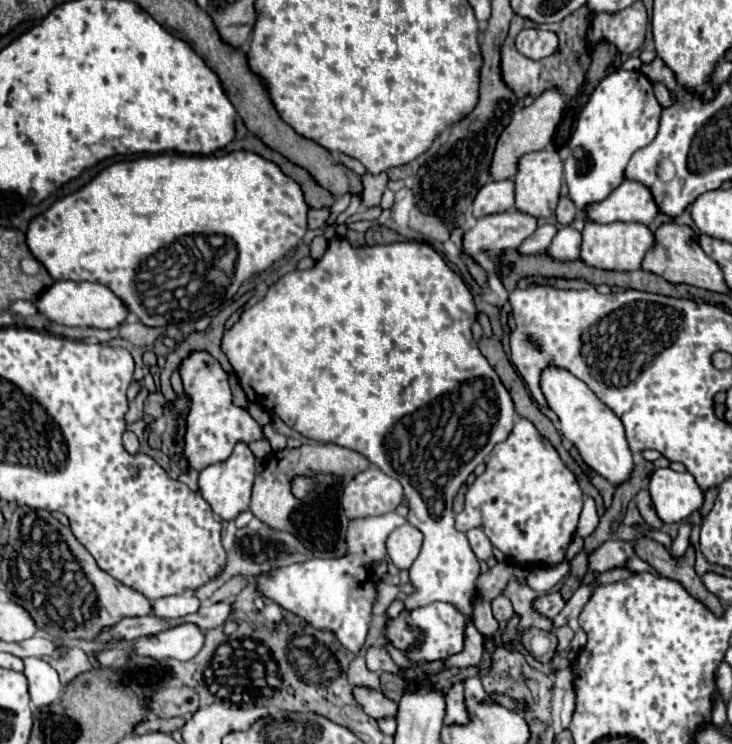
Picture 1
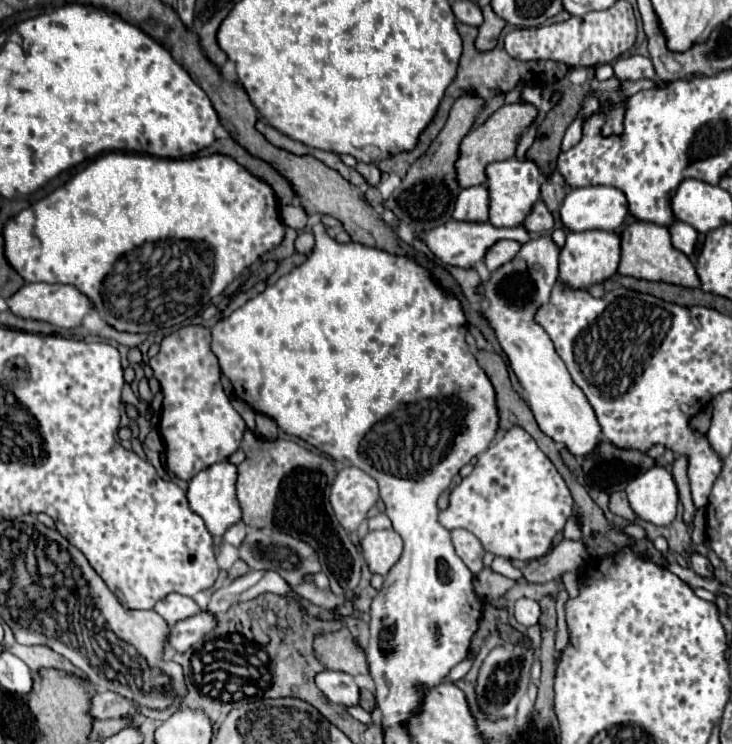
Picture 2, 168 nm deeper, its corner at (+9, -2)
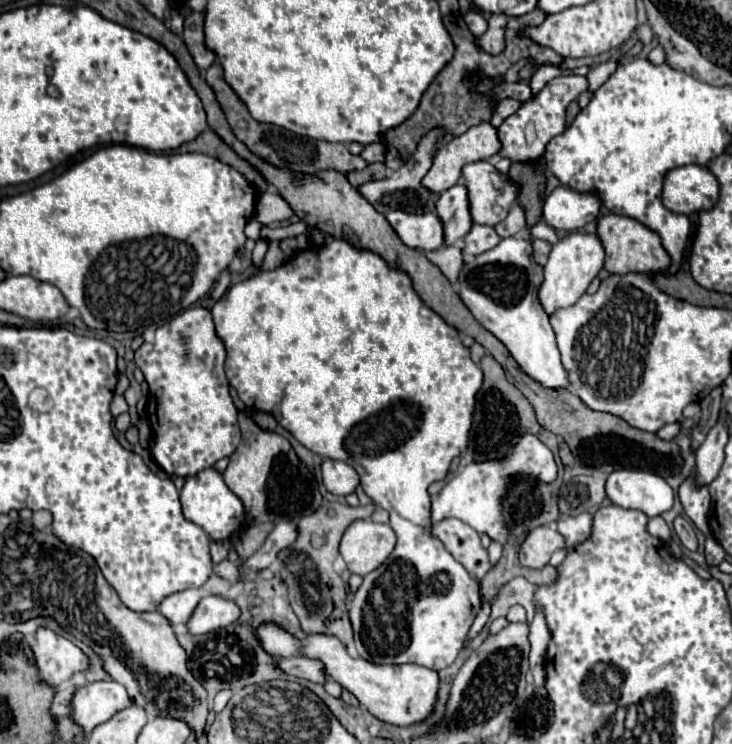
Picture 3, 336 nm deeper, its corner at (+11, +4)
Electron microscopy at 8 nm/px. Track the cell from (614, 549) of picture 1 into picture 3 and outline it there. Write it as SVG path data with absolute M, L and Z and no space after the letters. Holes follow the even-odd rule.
M549 526L533 528L521 544L521 564L527 568L543 568L551 554L563 546L565 540L559 532L551 530Z

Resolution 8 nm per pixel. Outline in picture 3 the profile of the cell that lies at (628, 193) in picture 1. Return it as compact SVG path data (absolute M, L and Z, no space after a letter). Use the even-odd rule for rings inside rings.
M557 186L543 202L543 220L547 226L551 226L555 230L579 230L585 226L585 222L597 220L599 210L601 210L601 202L595 194L577 192L567 186Z

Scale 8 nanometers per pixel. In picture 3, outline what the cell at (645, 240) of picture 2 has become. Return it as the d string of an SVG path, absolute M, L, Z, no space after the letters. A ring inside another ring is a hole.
M603 214L597 218L597 238L605 246L605 270L613 274L627 274L627 272L663 272L669 266L669 256L661 246L661 238L643 226L641 222L617 216L617 214Z

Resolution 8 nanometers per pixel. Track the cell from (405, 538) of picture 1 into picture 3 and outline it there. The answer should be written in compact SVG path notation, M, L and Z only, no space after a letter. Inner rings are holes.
M371 520L351 522L341 536L339 554L343 556L349 572L365 576L379 568L395 548L395 532L389 524Z

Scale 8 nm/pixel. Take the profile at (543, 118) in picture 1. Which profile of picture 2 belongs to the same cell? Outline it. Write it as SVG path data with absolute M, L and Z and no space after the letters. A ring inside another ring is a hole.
M521 102L519 104L505 104L485 124L471 130L465 136L465 140L461 142L461 156L457 160L459 184L463 188L485 184L487 182L487 174L485 174L487 164L497 162L497 160L513 158L515 152L517 152L521 136L531 128L535 118L537 118L537 108L533 104L521 104Z

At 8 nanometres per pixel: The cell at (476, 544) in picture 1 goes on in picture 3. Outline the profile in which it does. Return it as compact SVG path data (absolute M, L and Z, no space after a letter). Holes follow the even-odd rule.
M445 518L433 524L431 534L443 542L445 550L457 562L461 562L475 580L481 580L491 570L491 562L487 550L481 546L479 534L465 522L457 518Z

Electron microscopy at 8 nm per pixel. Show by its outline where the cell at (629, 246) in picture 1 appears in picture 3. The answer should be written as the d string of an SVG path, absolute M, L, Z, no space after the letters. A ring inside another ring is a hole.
M575 232L559 240L553 246L547 264L543 266L543 282L539 286L539 302L545 308L545 312L551 316L559 308L573 306L573 302L577 302L585 294L591 280L603 268L603 260L605 260L605 250L595 234Z

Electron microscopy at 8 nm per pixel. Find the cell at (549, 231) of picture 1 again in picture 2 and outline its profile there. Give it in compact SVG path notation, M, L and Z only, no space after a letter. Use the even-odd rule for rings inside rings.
M515 240L497 242L493 248L489 248L489 252L485 256L485 266L489 268L489 272L495 272L495 268L511 262L517 256L519 248L521 248L521 244Z

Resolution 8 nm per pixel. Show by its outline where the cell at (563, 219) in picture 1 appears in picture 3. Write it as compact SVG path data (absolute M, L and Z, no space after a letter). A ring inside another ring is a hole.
M515 202L507 214L507 218L503 222L499 222L497 226L493 226L495 232L501 236L501 238L509 238L509 236L517 236L523 232L525 228L525 212L523 208Z

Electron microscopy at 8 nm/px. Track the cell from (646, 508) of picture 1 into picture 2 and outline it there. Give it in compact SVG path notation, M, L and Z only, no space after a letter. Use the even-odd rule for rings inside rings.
M615 492L615 494L611 494L609 508L611 508L613 514L623 516L623 518L627 518L629 522L635 522L635 520L637 520L635 512L631 512L631 506L629 506L629 500L627 500L627 494L625 494L625 492Z

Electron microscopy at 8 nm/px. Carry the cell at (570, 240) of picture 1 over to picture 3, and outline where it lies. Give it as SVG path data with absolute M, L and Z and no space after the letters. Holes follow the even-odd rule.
M521 234L503 238L493 250L475 256L473 262L465 262L457 282L459 298L477 322L507 346L523 372L545 388L569 388L549 316L537 298L537 290L543 282L543 268L533 260L529 236Z

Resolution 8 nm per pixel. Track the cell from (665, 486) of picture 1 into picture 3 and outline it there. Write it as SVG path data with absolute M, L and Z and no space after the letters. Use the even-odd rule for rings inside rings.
M613 470L605 480L605 494L611 504L641 510L649 518L673 506L671 486L661 476L645 470Z

